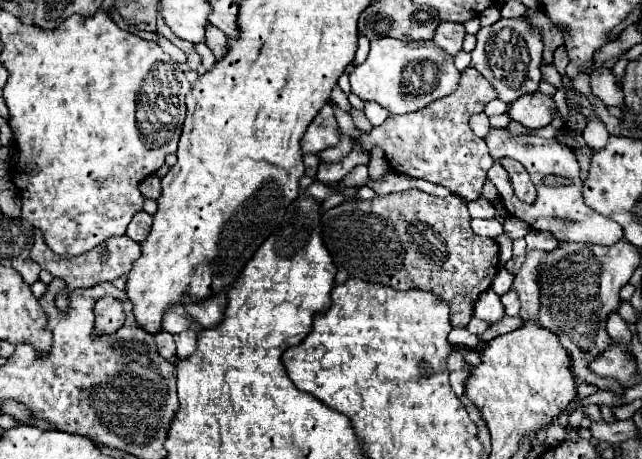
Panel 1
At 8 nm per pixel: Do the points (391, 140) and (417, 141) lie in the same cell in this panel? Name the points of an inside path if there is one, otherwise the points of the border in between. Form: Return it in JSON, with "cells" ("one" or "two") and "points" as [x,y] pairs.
{"cells":"one","points":[[397,142]]}

